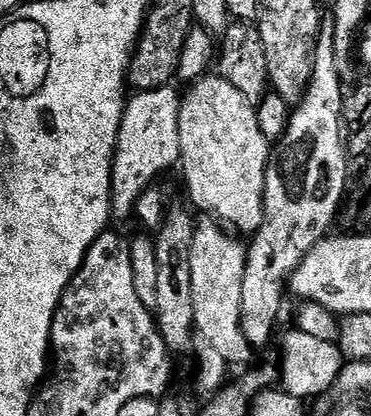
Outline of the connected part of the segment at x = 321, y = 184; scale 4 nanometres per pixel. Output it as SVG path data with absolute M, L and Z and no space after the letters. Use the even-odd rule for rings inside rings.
M331 29L320 30L315 41L315 53L311 56L311 79L303 90L303 98L294 104L287 127L273 143L267 156L265 187L263 189L263 223L255 232L247 247L245 277L241 281L241 305L239 325L247 339L248 348L263 347L275 331L279 310L283 307L285 280L295 271L297 265L332 230L331 222L339 211L339 202L347 191L347 162L349 156L344 147L344 135L340 127L345 90L339 84L341 65L335 60L334 33Z

